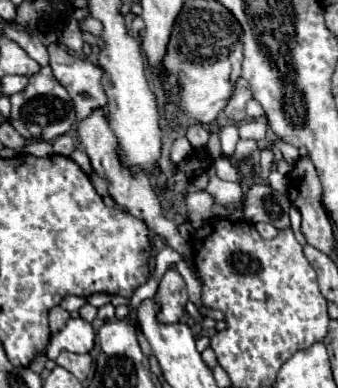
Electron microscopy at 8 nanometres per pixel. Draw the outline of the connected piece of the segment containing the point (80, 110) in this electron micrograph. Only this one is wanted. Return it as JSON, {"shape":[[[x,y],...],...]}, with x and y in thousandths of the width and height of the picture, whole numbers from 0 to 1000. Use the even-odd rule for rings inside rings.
{"shape":[[[154,111],[142,137],[154,188],[219,260],[231,312],[272,296],[284,281],[320,276],[320,250],[302,224],[308,178],[296,168],[207,142],[178,111]]]}

